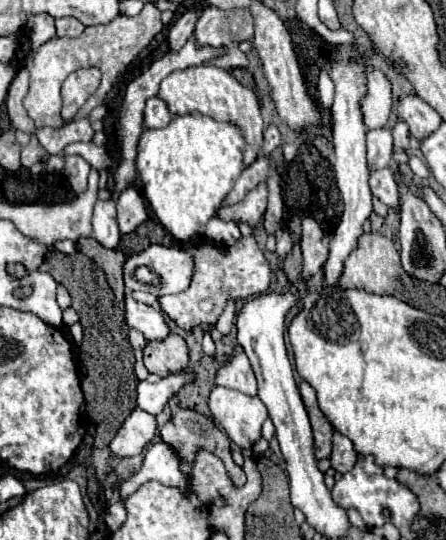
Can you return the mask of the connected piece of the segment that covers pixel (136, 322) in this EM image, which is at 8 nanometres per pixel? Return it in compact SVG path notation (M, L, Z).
M130 292L124 294L124 304L126 304L128 326L140 330L146 336L146 340L162 340L168 336L168 326L164 322L164 316L156 312L152 306L136 302Z

